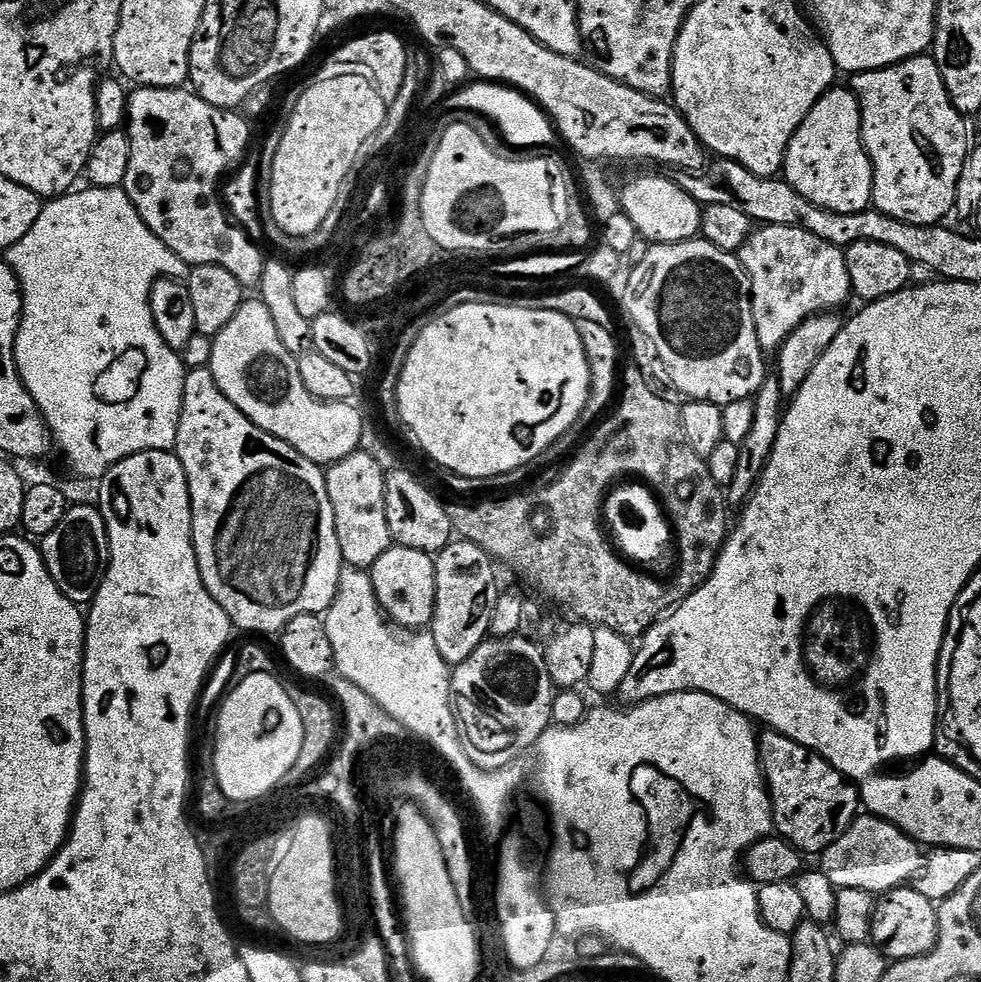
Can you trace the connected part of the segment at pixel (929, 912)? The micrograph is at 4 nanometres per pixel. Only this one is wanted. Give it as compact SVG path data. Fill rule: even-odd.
M903 886L885 892L876 900L876 909L872 911L871 943L892 962L927 956L935 950L938 938L936 910L937 905L930 898L918 894L915 886Z

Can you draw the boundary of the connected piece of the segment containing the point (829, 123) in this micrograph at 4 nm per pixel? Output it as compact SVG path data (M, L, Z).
M833 86L828 93L816 103L814 110L806 114L802 126L790 138L790 146L786 150L784 167L782 169L783 179L788 181L806 202L814 202L814 206L822 206L831 212L838 214L858 214L872 204L872 159L868 157L868 151L864 148L862 130L862 114L860 103L851 87Z

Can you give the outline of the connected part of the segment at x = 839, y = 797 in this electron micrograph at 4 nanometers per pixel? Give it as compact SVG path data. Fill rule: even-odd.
M765 731L759 737L760 762L764 766L764 778L768 795L772 798L772 821L777 833L801 852L821 854L838 841L847 828L854 823L862 808L862 801L855 783L849 782L826 758L812 752L806 746L786 738L781 732Z

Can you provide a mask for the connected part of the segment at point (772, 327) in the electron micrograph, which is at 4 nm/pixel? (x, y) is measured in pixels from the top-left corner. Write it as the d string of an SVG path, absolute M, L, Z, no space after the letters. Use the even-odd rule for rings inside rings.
M766 224L748 235L738 255L750 278L754 330L758 330L760 349L765 354L779 352L806 318L839 309L839 304L853 295L844 253L845 249L818 238L818 234L794 226Z

